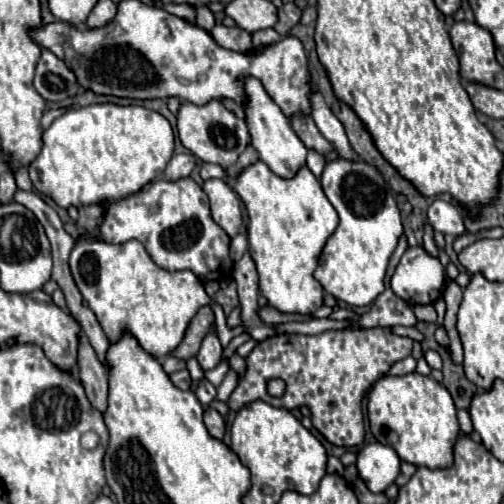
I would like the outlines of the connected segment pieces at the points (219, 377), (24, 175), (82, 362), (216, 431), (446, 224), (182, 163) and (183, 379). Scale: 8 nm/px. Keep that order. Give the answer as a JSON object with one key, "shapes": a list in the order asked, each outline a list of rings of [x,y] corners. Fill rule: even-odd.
{"shapes":[[[[222,360],[213,370],[204,373],[205,378],[211,382],[215,387],[218,387],[224,380],[227,372],[229,371],[229,360]]],[[[25,167],[18,168],[14,172],[14,176],[18,189],[25,191],[33,190],[33,184],[30,180],[27,168]]],[[[81,334],[81,344],[79,344],[79,380],[93,408],[97,408],[103,414],[107,410],[109,378],[107,378],[107,370],[97,360],[95,350],[91,348],[85,334]]],[[[207,408],[205,410],[205,426],[207,426],[211,436],[215,436],[219,440],[223,438],[223,434],[225,434],[225,420],[215,408]]],[[[437,198],[427,210],[427,220],[435,232],[451,234],[451,236],[465,234],[463,214],[453,202],[445,202],[445,200]]],[[[189,152],[187,154],[175,154],[165,168],[165,178],[167,180],[179,180],[183,176],[189,176],[191,170],[195,168],[195,164],[197,164],[197,158],[193,154],[189,154]]],[[[187,370],[173,372],[169,378],[171,378],[171,382],[173,382],[179,390],[189,390],[189,388],[191,388],[191,376],[189,376]]]]}

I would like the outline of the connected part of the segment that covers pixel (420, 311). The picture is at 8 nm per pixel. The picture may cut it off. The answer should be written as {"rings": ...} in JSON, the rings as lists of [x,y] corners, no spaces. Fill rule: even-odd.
{"rings":[[[427,304],[427,306],[415,306],[413,310],[415,310],[415,316],[417,316],[419,320],[437,322],[437,312],[435,312],[435,308],[433,308],[431,304]]]}

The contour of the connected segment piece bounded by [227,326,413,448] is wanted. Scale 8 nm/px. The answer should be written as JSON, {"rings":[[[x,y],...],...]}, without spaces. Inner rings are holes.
{"rings":[[[361,328],[361,330],[329,330],[317,336],[277,334],[259,342],[247,358],[247,372],[239,378],[235,392],[229,398],[229,408],[239,412],[243,406],[263,400],[277,408],[307,406],[313,426],[335,446],[359,446],[365,438],[365,422],[361,400],[389,368],[411,354],[413,340],[397,336],[391,328]],[[269,378],[283,378],[287,390],[281,398],[267,394],[265,382]]]}

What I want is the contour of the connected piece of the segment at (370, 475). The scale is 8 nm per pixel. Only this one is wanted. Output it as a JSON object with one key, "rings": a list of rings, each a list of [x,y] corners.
{"rings":[[[379,442],[367,444],[359,450],[357,470],[363,482],[371,492],[385,492],[399,474],[401,460],[391,446],[383,446]]]}

